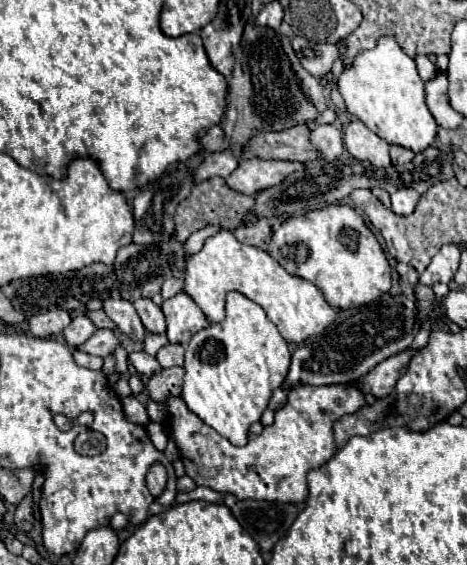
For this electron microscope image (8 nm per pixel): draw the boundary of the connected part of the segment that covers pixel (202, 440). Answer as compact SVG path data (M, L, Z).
M331 384L331 386L299 386L297 390L289 392L287 404L275 412L275 422L265 426L261 434L249 432L249 442L245 446L233 446L227 438L217 434L211 426L207 426L197 414L193 414L181 396L171 396L165 402L169 420L165 422L165 430L173 436L177 450L181 454L181 462L185 466L187 476L195 480L197 486L213 488L221 494L235 494L237 498L253 498L253 500L269 500L269 502L291 502L301 504L307 494L307 472L321 468L329 458L335 454L335 440L333 440L333 422L345 414L353 414L365 406L365 396L355 386L345 384Z

